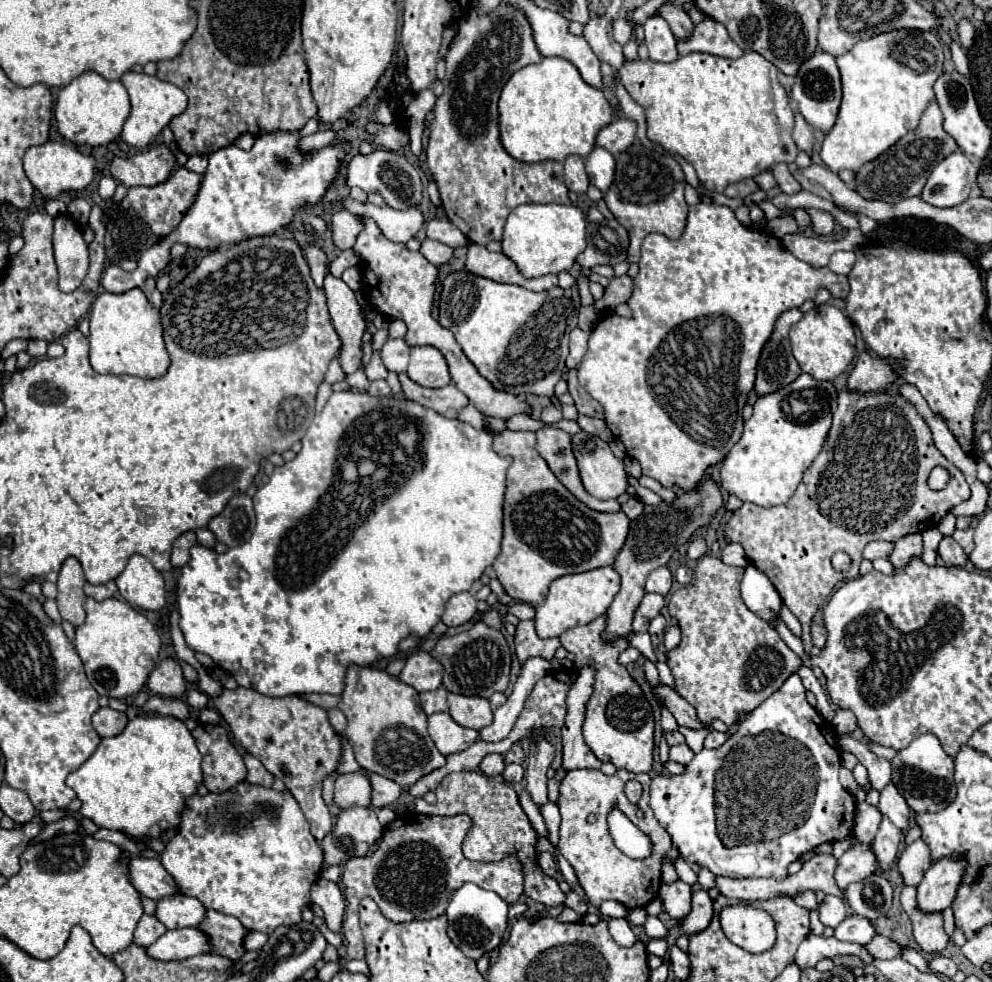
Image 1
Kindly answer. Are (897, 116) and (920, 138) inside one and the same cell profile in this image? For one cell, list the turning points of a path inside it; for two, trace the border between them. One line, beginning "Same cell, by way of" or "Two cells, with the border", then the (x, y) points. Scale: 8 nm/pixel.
Two cells, with the border (856, 172), (865, 163), (877, 159), (881, 153), (884, 153), (891, 145), (897, 143), (909, 131), (914, 131), (927, 105), (934, 100)

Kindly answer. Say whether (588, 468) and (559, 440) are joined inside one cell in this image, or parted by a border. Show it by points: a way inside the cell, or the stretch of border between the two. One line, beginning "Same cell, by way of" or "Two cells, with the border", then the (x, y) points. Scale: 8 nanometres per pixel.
Two cells, with the border (572, 436), (572, 452), (578, 465), (583, 487), (585, 487), (587, 493), (597, 499), (617, 500)

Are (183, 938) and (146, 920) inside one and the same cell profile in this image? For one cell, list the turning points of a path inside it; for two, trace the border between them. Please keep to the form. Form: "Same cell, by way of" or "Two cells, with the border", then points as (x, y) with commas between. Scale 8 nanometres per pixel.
Two cells, with the border (145, 948), (150, 947), (168, 930)

